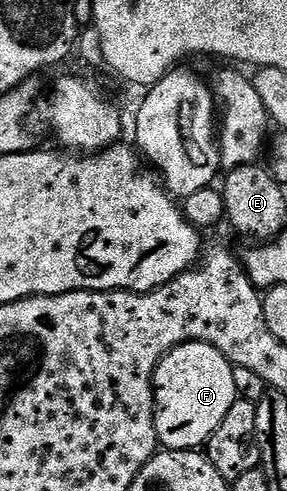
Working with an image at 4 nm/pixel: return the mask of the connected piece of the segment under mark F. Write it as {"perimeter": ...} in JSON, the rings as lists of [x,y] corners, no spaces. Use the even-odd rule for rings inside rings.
{"perimeter":[[[183,343],[174,347],[155,370],[155,428],[160,444],[169,451],[193,451],[202,448],[225,413],[235,403],[237,385],[233,385],[233,364],[208,343]]]}

